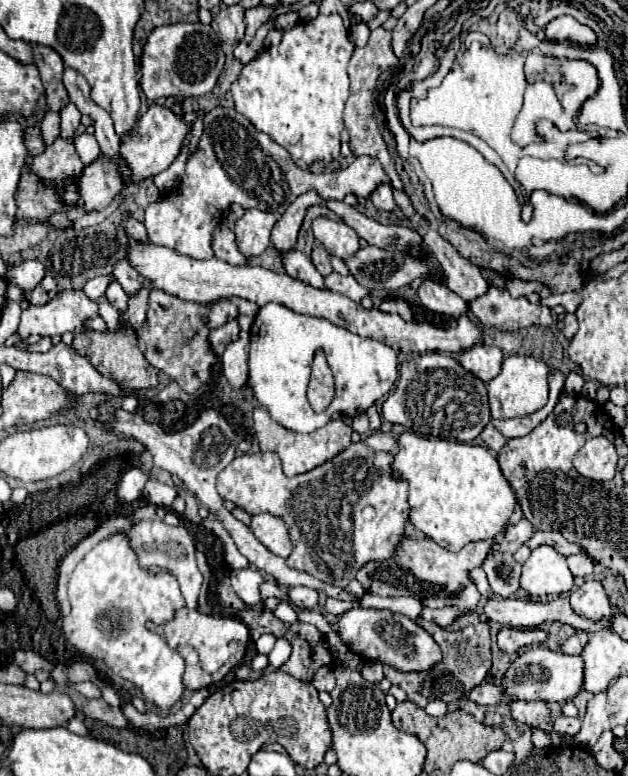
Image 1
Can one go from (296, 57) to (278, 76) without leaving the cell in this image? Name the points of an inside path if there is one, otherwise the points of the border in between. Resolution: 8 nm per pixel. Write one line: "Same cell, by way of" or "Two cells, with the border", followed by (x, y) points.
Same cell, by way of (289, 69)

